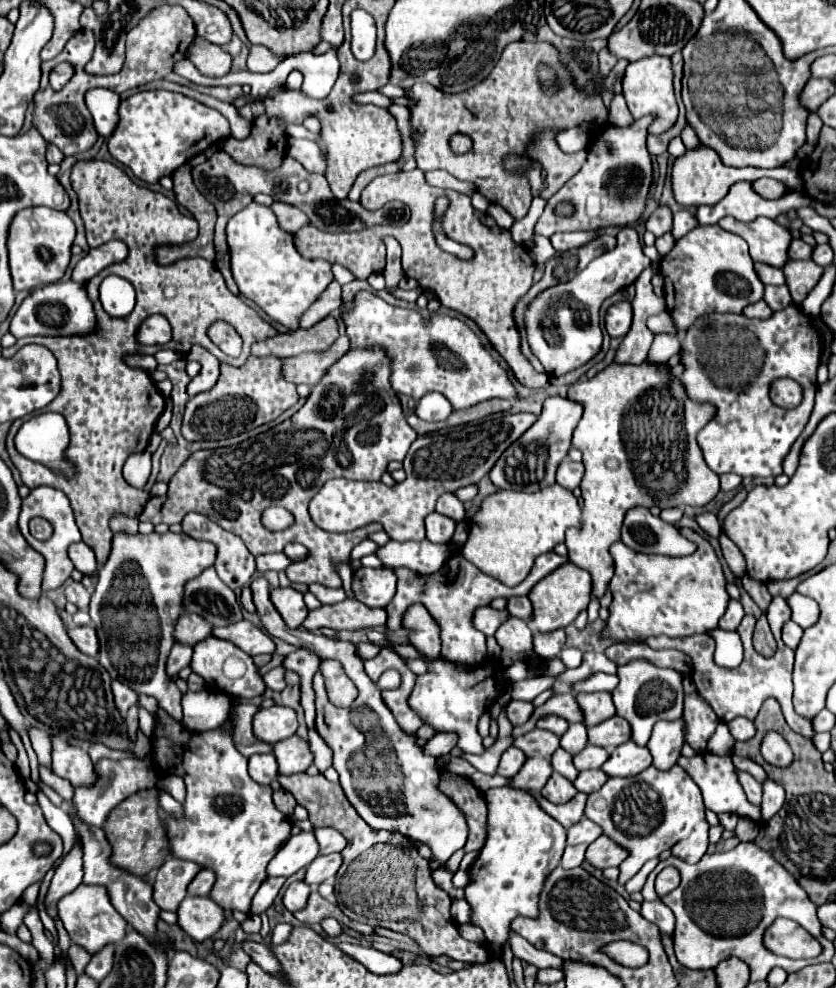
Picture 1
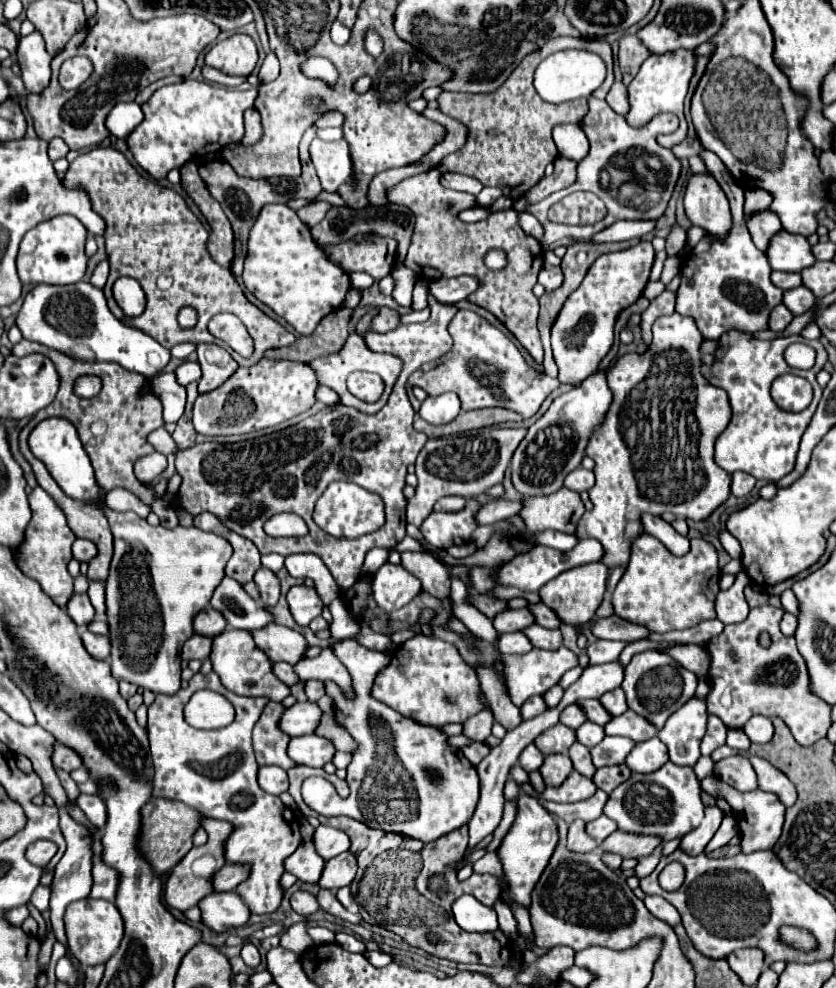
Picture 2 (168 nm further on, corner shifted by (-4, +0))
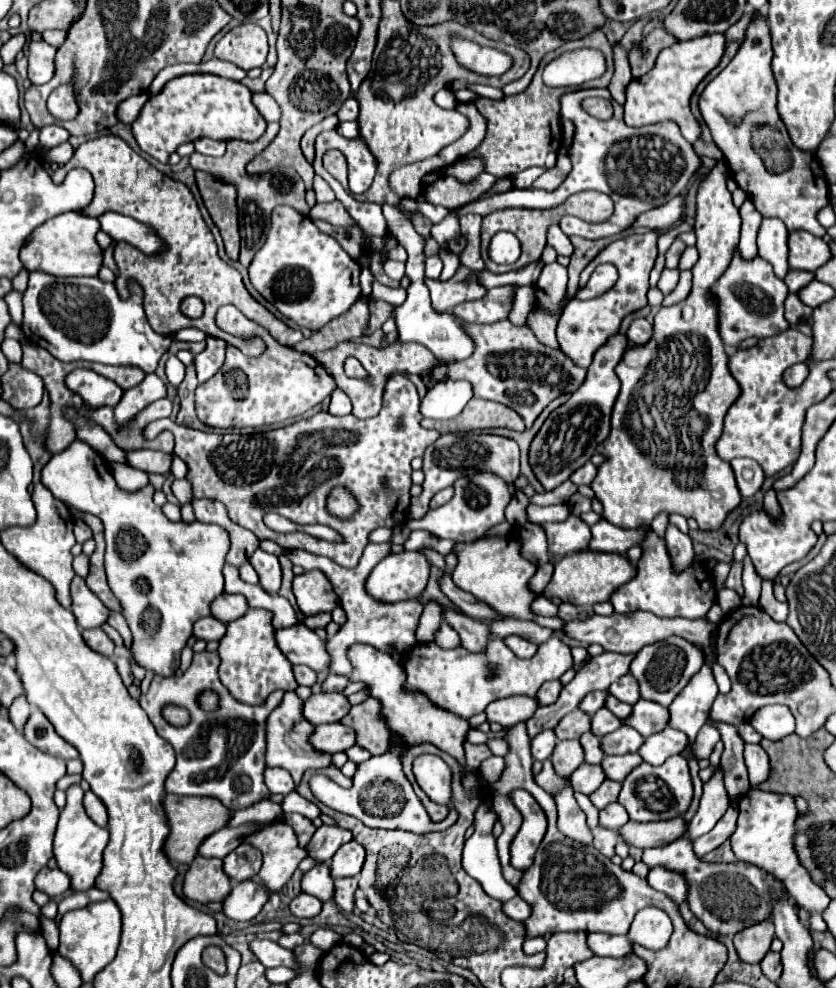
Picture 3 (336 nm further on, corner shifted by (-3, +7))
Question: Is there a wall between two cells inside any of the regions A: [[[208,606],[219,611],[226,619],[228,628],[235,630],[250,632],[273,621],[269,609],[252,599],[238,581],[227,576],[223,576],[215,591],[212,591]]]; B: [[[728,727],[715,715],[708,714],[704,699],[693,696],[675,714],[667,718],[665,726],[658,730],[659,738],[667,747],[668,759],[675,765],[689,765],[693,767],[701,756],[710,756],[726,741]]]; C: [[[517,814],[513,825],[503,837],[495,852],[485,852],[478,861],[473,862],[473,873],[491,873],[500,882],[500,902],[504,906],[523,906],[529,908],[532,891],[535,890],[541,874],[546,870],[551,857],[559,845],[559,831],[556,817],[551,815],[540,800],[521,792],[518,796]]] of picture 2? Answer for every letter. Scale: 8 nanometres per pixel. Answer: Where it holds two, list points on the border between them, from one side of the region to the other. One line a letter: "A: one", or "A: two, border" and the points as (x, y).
A: one
B: two, border (708, 714), (705, 732), (699, 744), (699, 752), (702, 755)
C: two, border (495, 851), (502, 870), (503, 890)

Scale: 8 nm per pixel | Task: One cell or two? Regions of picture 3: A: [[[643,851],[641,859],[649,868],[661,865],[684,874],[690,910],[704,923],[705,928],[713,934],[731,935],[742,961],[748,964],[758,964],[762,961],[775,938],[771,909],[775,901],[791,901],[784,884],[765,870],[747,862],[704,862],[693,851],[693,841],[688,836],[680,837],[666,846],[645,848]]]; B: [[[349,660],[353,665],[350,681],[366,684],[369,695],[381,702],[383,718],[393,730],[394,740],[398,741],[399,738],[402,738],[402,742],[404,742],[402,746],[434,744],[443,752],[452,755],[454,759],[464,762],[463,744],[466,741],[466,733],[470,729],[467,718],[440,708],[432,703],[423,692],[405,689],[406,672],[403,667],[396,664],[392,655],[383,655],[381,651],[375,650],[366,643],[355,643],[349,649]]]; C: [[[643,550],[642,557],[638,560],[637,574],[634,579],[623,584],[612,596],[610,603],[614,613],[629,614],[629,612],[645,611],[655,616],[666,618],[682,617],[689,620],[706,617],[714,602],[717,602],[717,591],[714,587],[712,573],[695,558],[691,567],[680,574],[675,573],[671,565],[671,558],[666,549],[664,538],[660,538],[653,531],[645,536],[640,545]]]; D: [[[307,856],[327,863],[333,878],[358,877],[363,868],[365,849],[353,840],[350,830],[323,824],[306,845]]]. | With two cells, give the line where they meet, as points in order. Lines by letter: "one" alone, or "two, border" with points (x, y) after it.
A: two, border (770, 919), (759, 920), (735, 932), (732, 936)
B: one
C: one
D: two, border (352, 840), (345, 843), (330, 858), (328, 863)

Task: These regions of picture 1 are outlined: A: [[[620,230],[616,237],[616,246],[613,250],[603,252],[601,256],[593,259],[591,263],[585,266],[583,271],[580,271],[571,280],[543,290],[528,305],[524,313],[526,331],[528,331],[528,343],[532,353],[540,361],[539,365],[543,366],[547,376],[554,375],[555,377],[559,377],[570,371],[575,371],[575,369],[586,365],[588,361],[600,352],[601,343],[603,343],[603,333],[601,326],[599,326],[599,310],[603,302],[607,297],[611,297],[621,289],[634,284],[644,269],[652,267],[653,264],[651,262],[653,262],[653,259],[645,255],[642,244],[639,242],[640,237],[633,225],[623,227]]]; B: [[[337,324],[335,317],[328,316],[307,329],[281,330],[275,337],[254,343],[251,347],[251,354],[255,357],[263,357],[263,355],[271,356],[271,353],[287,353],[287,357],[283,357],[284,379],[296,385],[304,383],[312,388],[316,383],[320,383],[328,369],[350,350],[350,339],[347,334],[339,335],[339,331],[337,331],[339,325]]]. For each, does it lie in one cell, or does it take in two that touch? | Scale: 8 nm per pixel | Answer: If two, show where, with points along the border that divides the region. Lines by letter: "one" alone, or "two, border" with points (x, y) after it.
A: one
B: two, border (339, 335), (325, 350), (302, 352), (284, 359)

